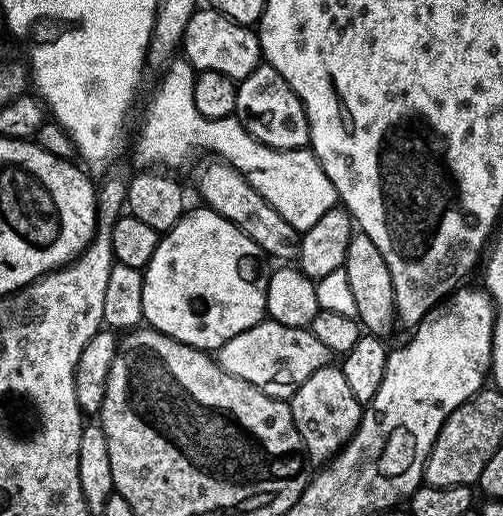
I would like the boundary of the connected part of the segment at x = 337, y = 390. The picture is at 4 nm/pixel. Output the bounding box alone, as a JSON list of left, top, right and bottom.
[290,365,362,465]

